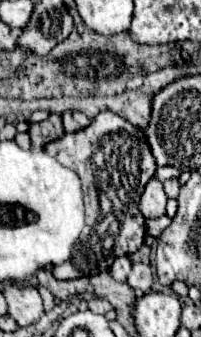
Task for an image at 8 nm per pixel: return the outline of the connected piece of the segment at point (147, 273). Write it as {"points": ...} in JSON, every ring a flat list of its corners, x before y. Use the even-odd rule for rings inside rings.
{"points":[[134,263,132,265,132,271,128,275,128,285,136,293,148,293,150,287,152,287,152,271,150,271,150,265]]}

